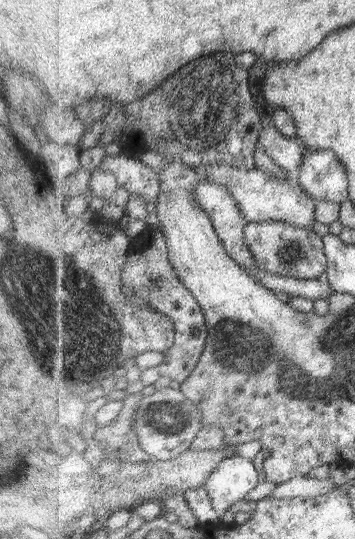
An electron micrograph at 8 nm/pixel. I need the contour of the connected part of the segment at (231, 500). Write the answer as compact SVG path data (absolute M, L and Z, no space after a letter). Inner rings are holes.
M235 455L219 463L205 486L215 512L223 516L234 503L243 501L261 480L253 460Z

